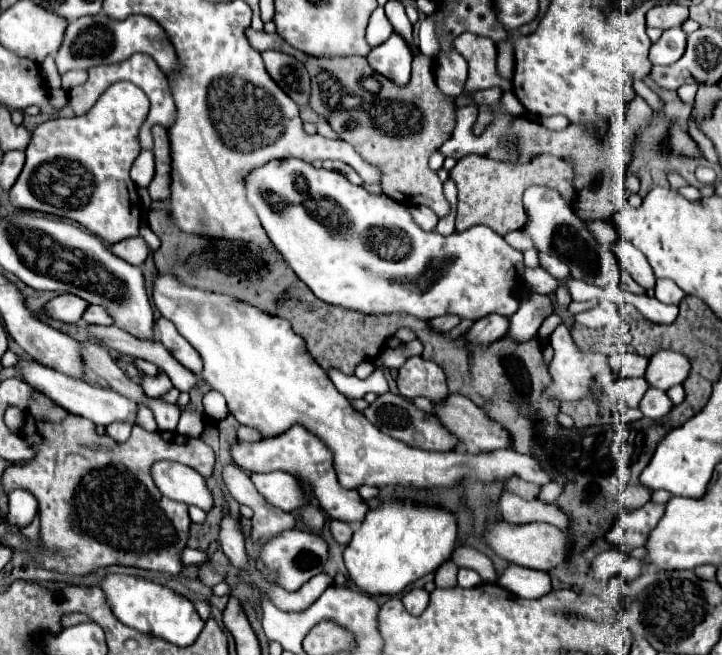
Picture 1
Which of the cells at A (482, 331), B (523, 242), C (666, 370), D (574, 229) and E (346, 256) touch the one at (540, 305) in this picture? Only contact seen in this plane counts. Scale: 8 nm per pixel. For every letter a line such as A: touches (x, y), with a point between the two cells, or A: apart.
A: touches (507, 327)
B: apart
C: apart
D: apart
E: touches (517, 309)

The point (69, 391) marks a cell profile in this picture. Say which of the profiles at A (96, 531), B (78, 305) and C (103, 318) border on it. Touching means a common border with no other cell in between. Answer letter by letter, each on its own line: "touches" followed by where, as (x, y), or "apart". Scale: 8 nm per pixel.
A: touches (65, 409)
B: apart
C: apart

